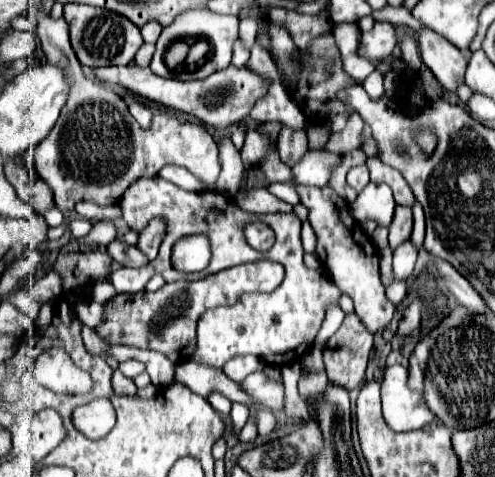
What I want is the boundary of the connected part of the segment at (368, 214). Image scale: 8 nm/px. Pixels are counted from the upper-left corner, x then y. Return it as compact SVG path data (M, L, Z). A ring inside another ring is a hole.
M369 183L351 203L351 215L357 221L373 219L379 227L387 227L393 219L395 199L385 183Z

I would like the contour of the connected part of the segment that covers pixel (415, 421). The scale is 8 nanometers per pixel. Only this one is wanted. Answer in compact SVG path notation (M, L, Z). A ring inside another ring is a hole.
M403 365L383 367L381 403L383 419L393 431L421 429L435 419L425 399L407 387L407 369Z

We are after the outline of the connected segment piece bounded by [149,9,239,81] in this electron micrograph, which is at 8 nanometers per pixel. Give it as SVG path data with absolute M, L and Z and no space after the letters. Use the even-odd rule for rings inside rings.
M189 9L189 11L183 11L179 17L175 17L175 21L165 27L157 39L157 45L155 45L155 53L151 57L151 71L159 77L175 77L175 79L181 79L181 81L187 81L187 79L203 79L203 77L209 77L213 71L219 71L219 69L225 69L229 67L231 63L231 55L233 55L233 45L237 41L237 29L239 29L239 19L237 17L231 17L231 15L213 15L209 13L207 9ZM185 37L197 37L197 39L205 39L211 43L211 47L215 47L213 51L209 51L209 55L203 59L203 63L195 69L187 69L187 67L181 67L181 69L167 69L165 65L165 53L167 53L167 47L177 41L177 39L185 39Z

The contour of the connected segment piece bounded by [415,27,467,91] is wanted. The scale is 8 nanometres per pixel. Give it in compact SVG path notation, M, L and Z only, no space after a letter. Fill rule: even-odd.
M427 27L415 31L415 35L423 63L433 71L433 75L447 91L457 91L457 85L459 81L463 81L467 67L465 55L455 49L445 37L437 35Z

